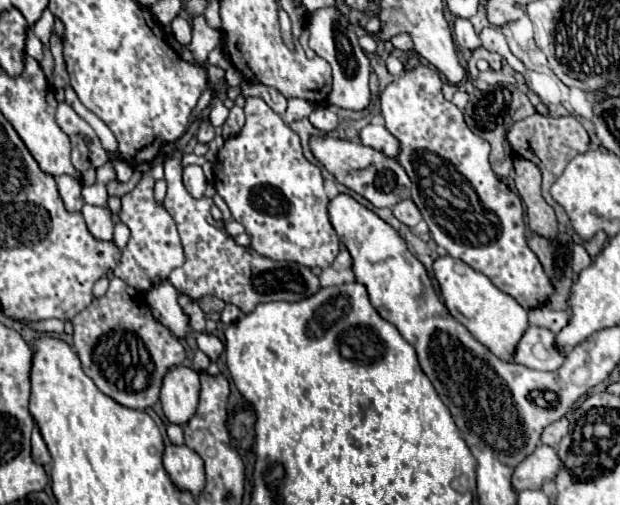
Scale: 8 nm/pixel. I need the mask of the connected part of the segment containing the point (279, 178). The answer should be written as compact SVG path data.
M259 97L245 99L245 125L241 133L233 139L227 139L217 153L215 167L215 189L225 199L235 221L239 221L245 231L251 235L251 247L275 261L295 261L307 267L329 267L339 253L339 237L329 221L327 205L329 197L323 187L323 177L317 165L309 163L303 157L301 141L277 113L267 109L267 103Z

